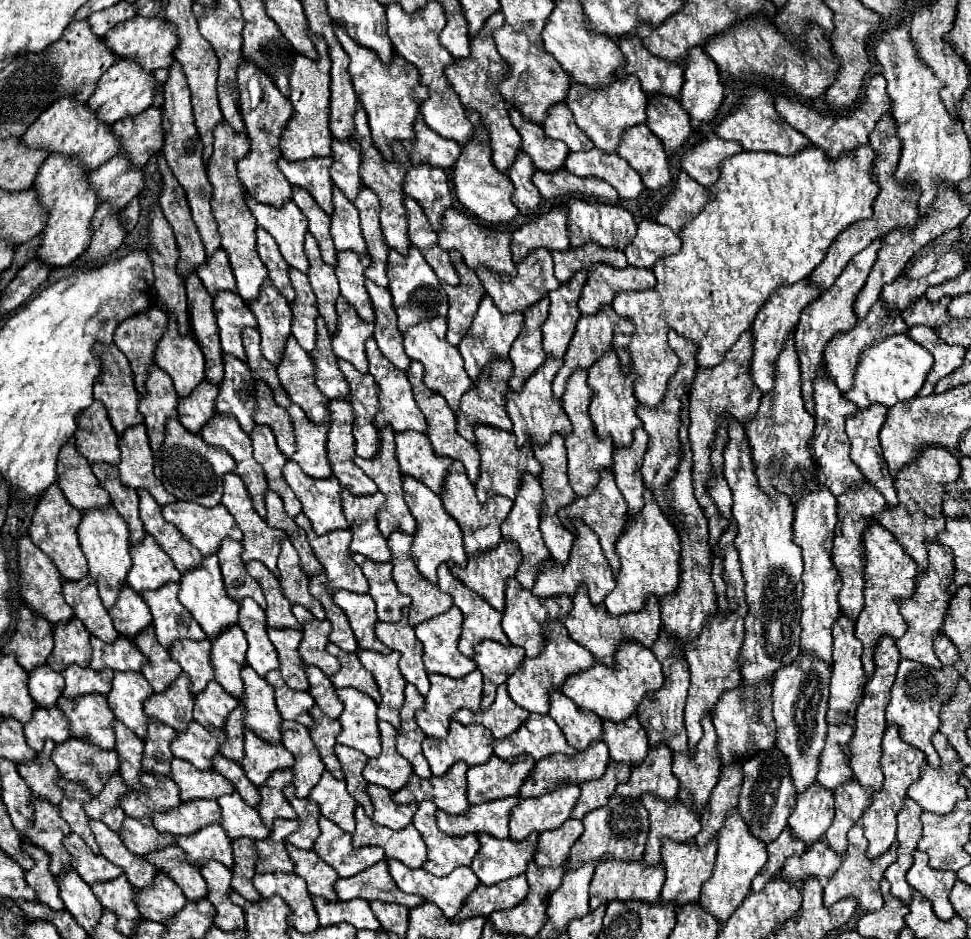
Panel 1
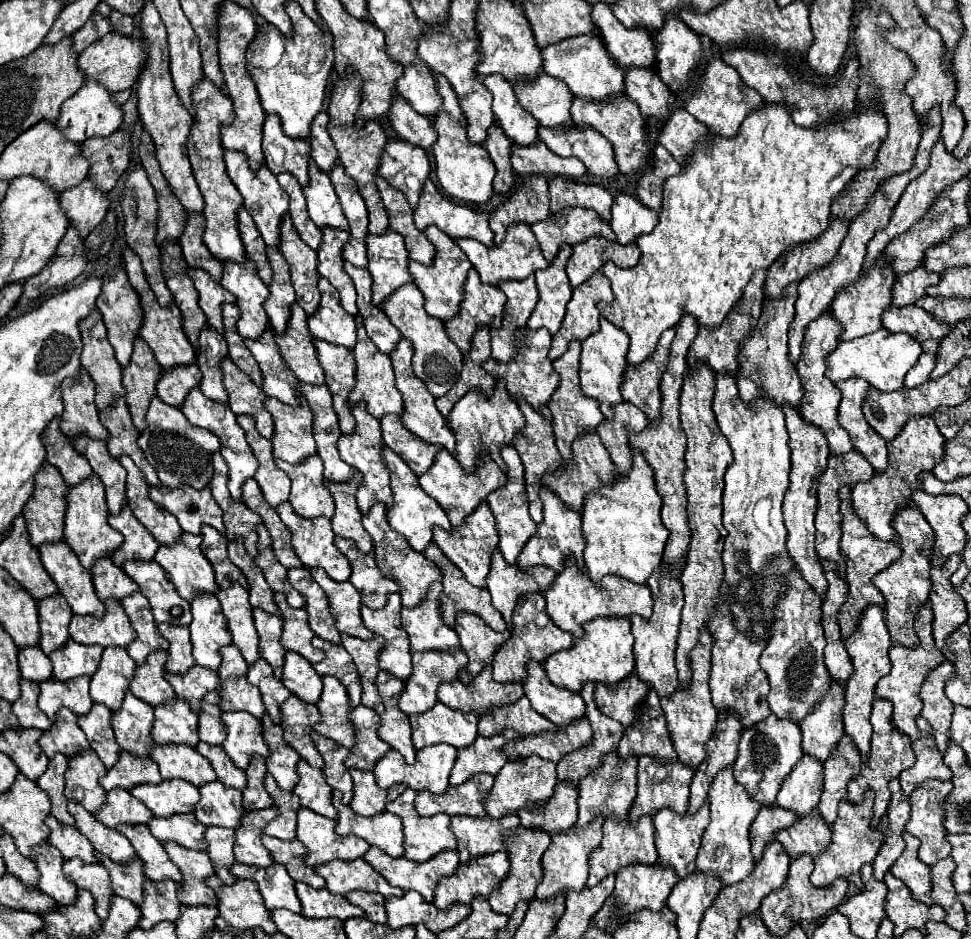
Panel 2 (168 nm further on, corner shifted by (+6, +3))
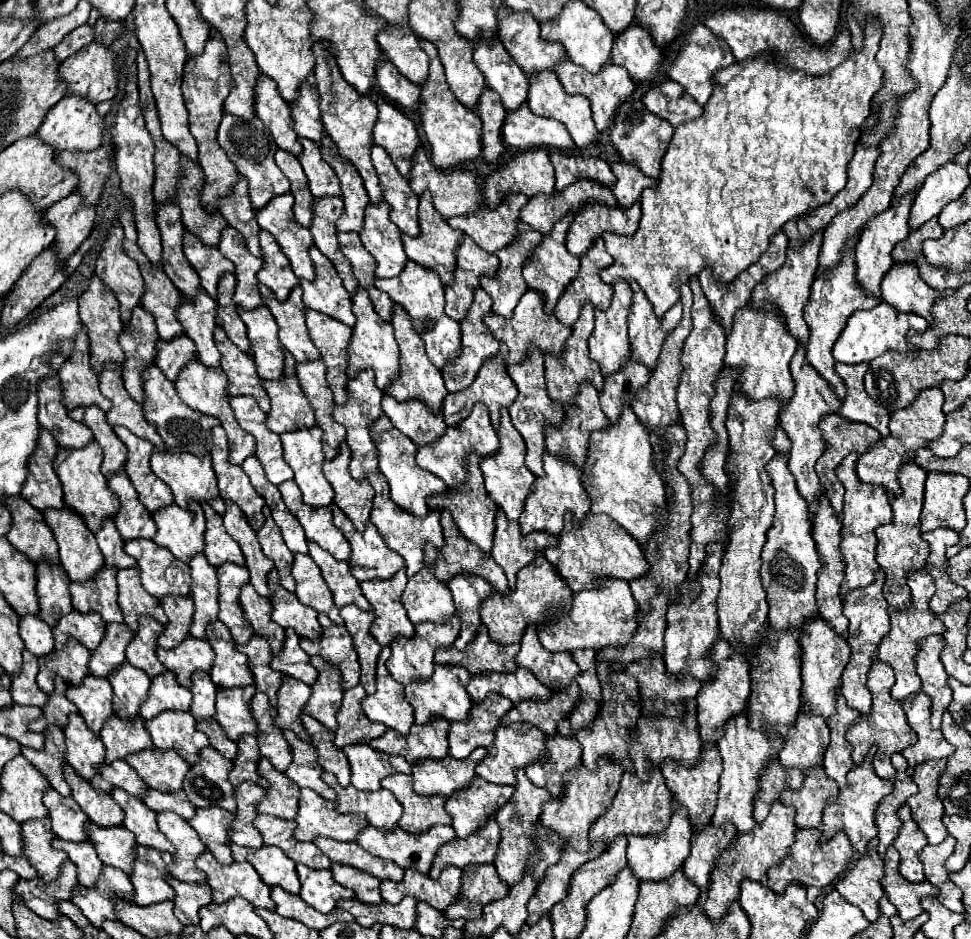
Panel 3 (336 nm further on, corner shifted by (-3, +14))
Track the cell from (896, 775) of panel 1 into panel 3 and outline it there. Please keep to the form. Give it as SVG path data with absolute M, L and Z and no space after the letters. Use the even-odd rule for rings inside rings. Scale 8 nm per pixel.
M874 658L872 668L868 672L868 682L866 682L868 690L872 692L872 712L870 714L862 714L858 718L858 722L852 722L852 726L846 732L846 740L850 740L852 746L854 746L852 758L854 758L856 764L860 764L860 760L864 760L864 756L870 750L872 744L878 744L878 752L874 754L872 764L874 764L876 774L880 778L884 778L884 780L894 778L894 766L890 762L890 756L894 752L902 752L904 748L908 748L908 746L912 746L916 742L916 732L908 726L906 714L902 710L902 704L890 696L892 684L894 684L894 672L892 672L892 668Z

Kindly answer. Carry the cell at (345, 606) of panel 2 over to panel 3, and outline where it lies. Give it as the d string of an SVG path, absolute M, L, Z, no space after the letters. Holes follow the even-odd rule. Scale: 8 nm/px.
M308 542L310 548L310 556L314 558L314 562L320 566L322 576L332 592L334 604L346 606L346 604L356 604L362 610L370 610L370 602L364 598L358 580L350 574L350 566L348 562L336 560L332 554L328 554L324 548L320 548L316 542Z

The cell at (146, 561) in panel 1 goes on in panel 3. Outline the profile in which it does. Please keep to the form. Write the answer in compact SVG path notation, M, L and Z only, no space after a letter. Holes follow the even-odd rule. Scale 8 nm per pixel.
M114 472L108 478L110 488L118 494L120 498L120 510L114 516L114 524L118 532L122 534L124 540L134 540L134 538L154 538L156 526L152 522L150 512L138 502L138 494L128 480L126 472Z

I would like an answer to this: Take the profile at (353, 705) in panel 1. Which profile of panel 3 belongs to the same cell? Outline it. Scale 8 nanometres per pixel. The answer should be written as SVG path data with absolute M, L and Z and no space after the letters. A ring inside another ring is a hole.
M310 656L314 668L318 668L318 678L310 686L312 696L304 706L304 714L318 720L328 730L336 730L336 710L340 708L342 686L336 678L336 672L328 668L328 664L320 656Z

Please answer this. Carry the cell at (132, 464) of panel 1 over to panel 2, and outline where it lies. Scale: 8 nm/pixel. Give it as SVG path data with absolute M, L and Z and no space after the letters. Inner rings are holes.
M125 399L115 401L115 407L111 407L111 411L107 411L107 413L99 413L99 417L101 417L101 423L105 425L105 429L111 435L111 439L107 441L107 449L109 449L111 457L119 459L121 455L129 455L135 461L135 465L141 469L141 473L145 475L147 485L159 487L161 481L157 477L157 473L151 469L151 465L147 465L143 451L137 447L139 431L133 427Z

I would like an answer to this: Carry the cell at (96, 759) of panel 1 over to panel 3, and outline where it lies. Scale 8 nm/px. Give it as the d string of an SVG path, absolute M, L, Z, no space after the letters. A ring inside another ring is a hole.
M56 676L54 690L52 690L52 694L48 694L46 704L42 706L42 716L38 720L28 722L28 728L32 732L44 732L44 728L48 724L56 724L56 726L64 728L68 724L68 712L78 712L78 710L66 698L66 682L64 682L64 678Z

